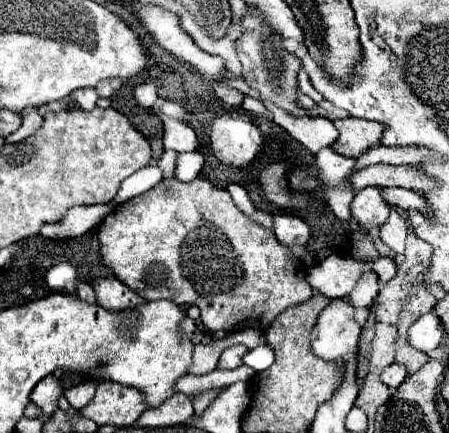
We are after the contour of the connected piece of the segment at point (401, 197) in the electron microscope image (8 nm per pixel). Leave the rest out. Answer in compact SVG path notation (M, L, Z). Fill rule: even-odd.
M384 188L382 194L384 194L384 200L392 206L398 206L398 208L404 208L404 210L418 210L424 216L430 214L430 206L426 204L424 196L420 196L416 192L410 192L410 190L404 190L404 188Z

